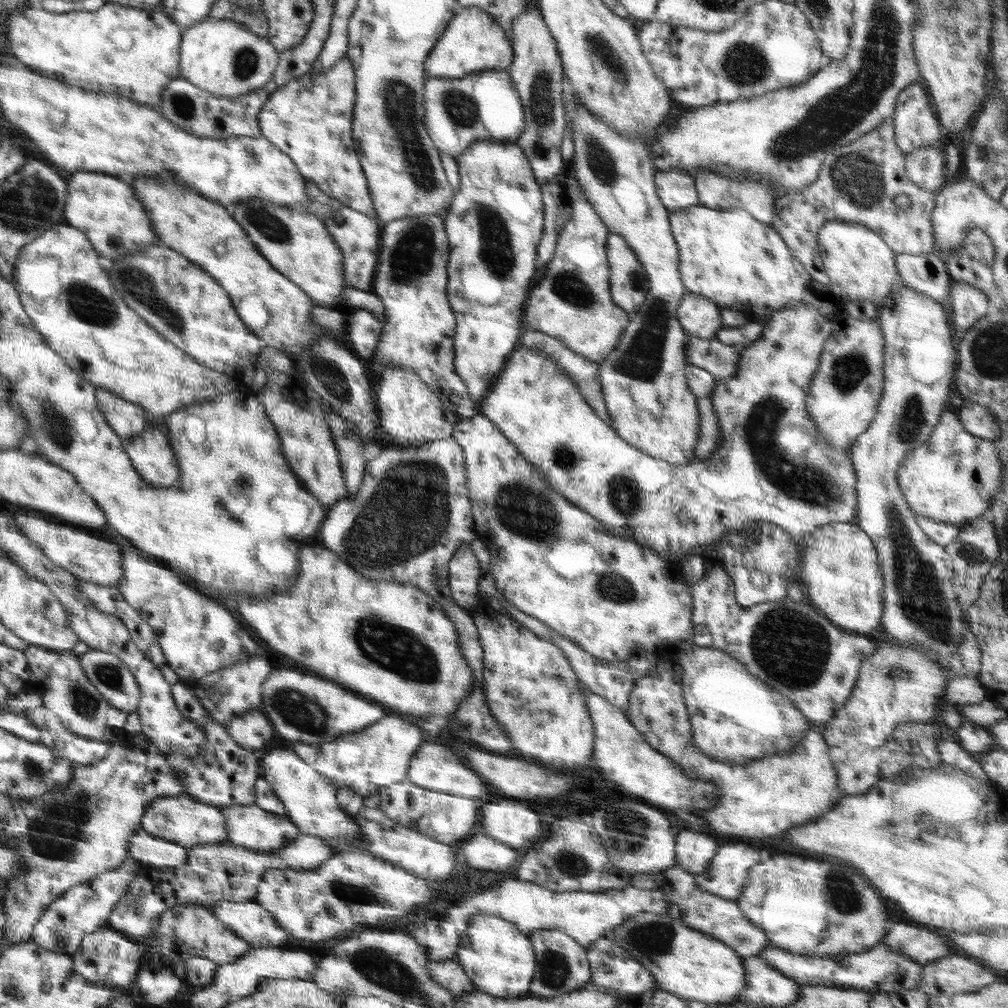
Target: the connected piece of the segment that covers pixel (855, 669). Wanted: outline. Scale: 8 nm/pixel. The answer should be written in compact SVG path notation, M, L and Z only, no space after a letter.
M723 566L710 569L698 581L690 585L693 598L692 641L696 648L712 647L728 653L744 664L746 670L772 687L776 692L794 701L796 708L808 719L822 724L832 718L834 712L844 708L852 690L859 682L860 663L866 655L872 655L876 644L864 636L846 634L846 630L832 624L808 602L793 601L786 597L779 601L766 601L760 606L742 607L735 599L735 584Z

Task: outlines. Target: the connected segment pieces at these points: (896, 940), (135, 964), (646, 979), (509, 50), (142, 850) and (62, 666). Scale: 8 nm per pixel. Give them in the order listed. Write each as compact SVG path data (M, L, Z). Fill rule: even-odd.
M892 922L888 934L882 943L890 945L894 951L918 961L921 965L936 961L952 954L957 954L946 937L935 930L926 930L910 926L904 922Z
M110 928L99 929L82 939L81 948L72 954L73 964L78 973L89 982L112 984L114 988L122 986L130 988L137 978L140 958L144 954L144 946L137 940Z
M603 937L596 940L586 948L586 954L592 971L591 981L598 988L604 987L612 991L618 990L632 996L659 989L652 971L646 969L642 963L638 963L636 959L632 958L632 955L626 954L626 951L618 944L615 944L615 941L611 940L611 938Z
M476 6L456 10L444 34L436 42L424 62L425 78L457 78L476 71L507 70L513 60L513 48L504 27L498 21Z
M140 830L131 839L130 856L157 870L186 865L189 850Z
M29 645L23 653L30 665L31 680L38 686L36 692L41 698L39 704L58 715L70 732L82 738L110 744L120 738L122 731L125 731L127 712L114 708L102 696L97 686L86 676L79 656L71 651L55 651L38 645Z

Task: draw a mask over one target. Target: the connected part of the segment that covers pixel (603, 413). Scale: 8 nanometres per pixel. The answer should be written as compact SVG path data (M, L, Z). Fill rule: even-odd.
M527 328L518 340L518 347L536 347L552 355L559 366L565 370L566 376L572 377L572 381L578 385L578 391L594 409L594 413L607 424L610 423L610 415L604 405L604 393L602 393L602 383L600 383L601 369L598 363L588 361L549 335L530 328Z

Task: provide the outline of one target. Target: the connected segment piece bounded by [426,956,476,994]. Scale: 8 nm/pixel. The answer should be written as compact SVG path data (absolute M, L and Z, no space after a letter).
M458 957L441 961L429 961L427 968L430 977L444 988L458 994L476 991L470 977L464 973Z

